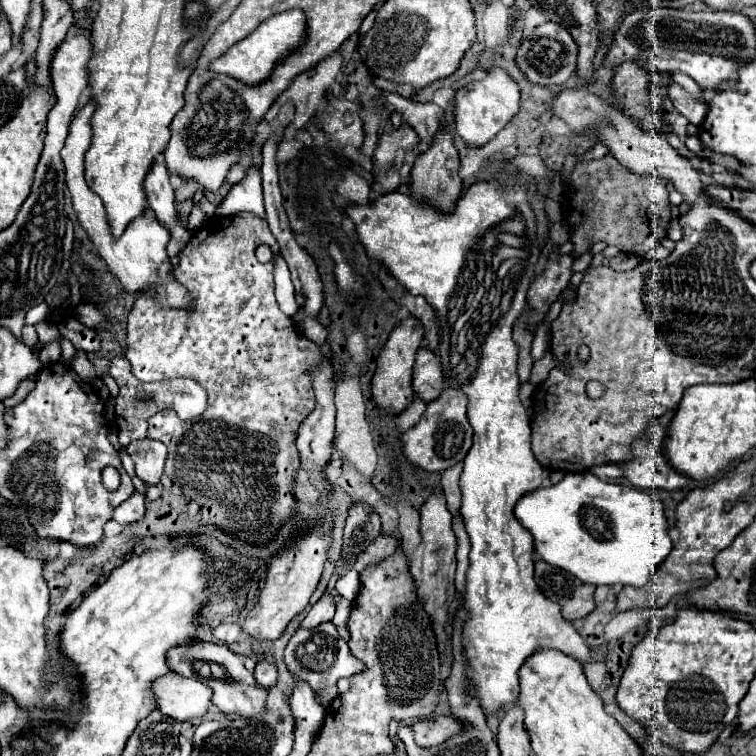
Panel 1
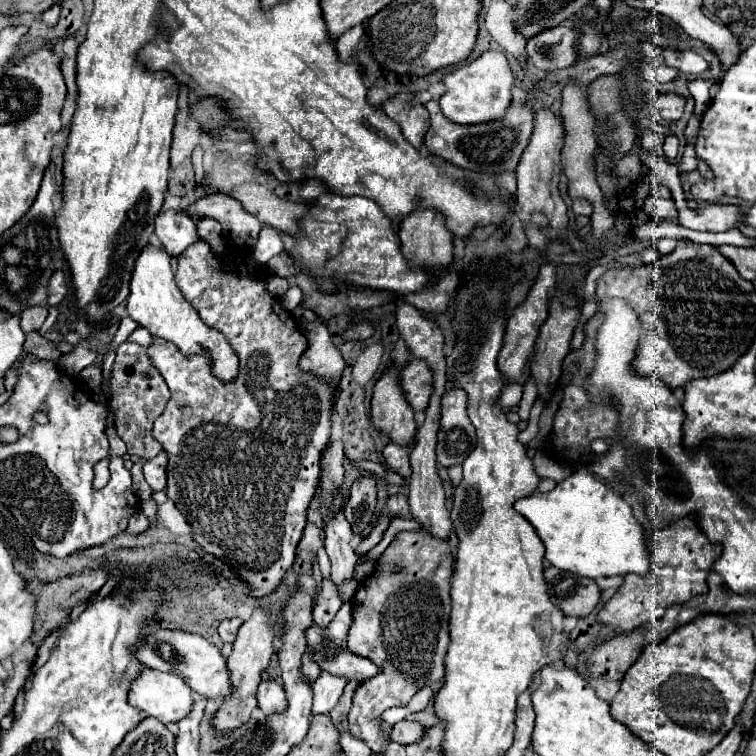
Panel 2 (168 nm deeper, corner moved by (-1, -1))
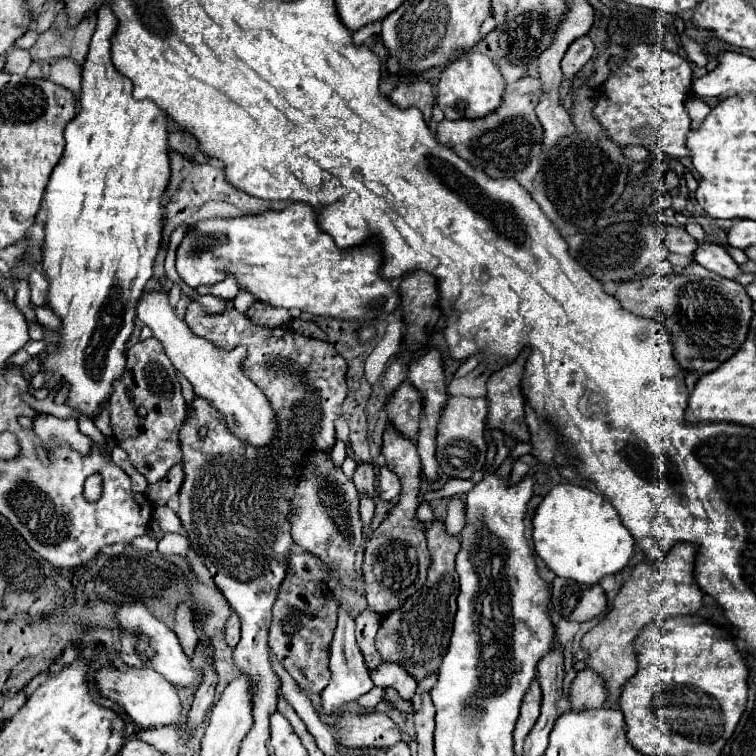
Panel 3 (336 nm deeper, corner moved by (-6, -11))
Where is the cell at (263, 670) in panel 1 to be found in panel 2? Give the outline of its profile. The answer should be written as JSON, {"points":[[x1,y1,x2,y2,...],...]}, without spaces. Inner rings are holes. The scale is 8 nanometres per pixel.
{"points":[[262,680,258,686,258,706,262,708,262,712,274,714,284,710,286,706,286,698,284,698,284,690,276,680]]}

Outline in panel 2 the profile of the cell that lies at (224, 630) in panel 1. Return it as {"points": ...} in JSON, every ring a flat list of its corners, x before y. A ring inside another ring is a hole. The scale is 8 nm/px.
{"points":[[230,618,230,620,222,620,220,626,218,626,218,634,222,638,222,642,234,642,236,638,236,632,240,628,242,620,240,618]]}

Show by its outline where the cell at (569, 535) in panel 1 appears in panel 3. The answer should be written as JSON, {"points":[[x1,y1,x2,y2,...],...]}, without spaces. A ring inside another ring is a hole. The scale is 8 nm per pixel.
{"points":[[557,484,541,502,533,516,533,546,535,554,547,564,549,570,553,570,557,576,571,578,579,584,597,584,607,574,621,572,631,554,633,554,633,536,627,532,627,528,621,524,617,510,613,504,601,494,595,494,587,488,573,486,573,484]]}

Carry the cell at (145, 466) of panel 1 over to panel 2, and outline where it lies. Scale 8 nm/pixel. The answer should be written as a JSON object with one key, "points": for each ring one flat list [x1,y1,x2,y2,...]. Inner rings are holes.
{"points":[[160,452,158,456,154,456,150,460,142,460,144,478,154,492,166,488,166,462,168,462,168,458,164,452]]}

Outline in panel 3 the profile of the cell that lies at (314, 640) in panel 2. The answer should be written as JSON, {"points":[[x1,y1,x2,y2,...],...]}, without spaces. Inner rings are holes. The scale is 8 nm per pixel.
{"points":[[383,662,375,672,371,672,371,680,375,686,395,688,403,700,411,700,417,690,417,680,413,680,413,676,401,668,401,664,393,662]]}

